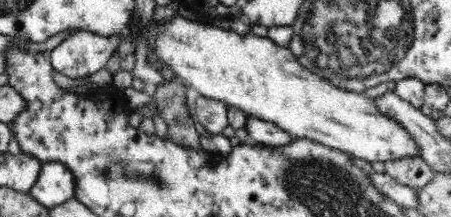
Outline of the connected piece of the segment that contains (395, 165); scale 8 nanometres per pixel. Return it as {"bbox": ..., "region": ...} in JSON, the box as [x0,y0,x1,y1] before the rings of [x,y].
{"bbox":[383,156,434,190],"region":[[[421,156],[401,158],[401,160],[387,160],[383,162],[385,173],[395,181],[405,186],[419,190],[433,177],[434,171]]]}

